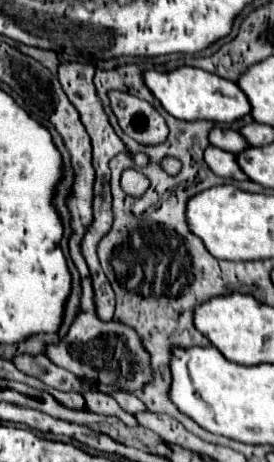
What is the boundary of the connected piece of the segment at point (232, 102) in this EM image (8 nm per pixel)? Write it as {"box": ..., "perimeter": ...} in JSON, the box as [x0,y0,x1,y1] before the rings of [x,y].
{"box":[142,66,250,124],"perimeter":[[[180,66],[172,72],[148,70],[142,74],[142,80],[146,88],[154,94],[154,98],[162,104],[162,108],[180,120],[210,120],[210,122],[228,124],[244,118],[250,112],[250,104],[246,102],[246,96],[238,90],[238,86],[232,80],[224,80],[200,68]]]}

